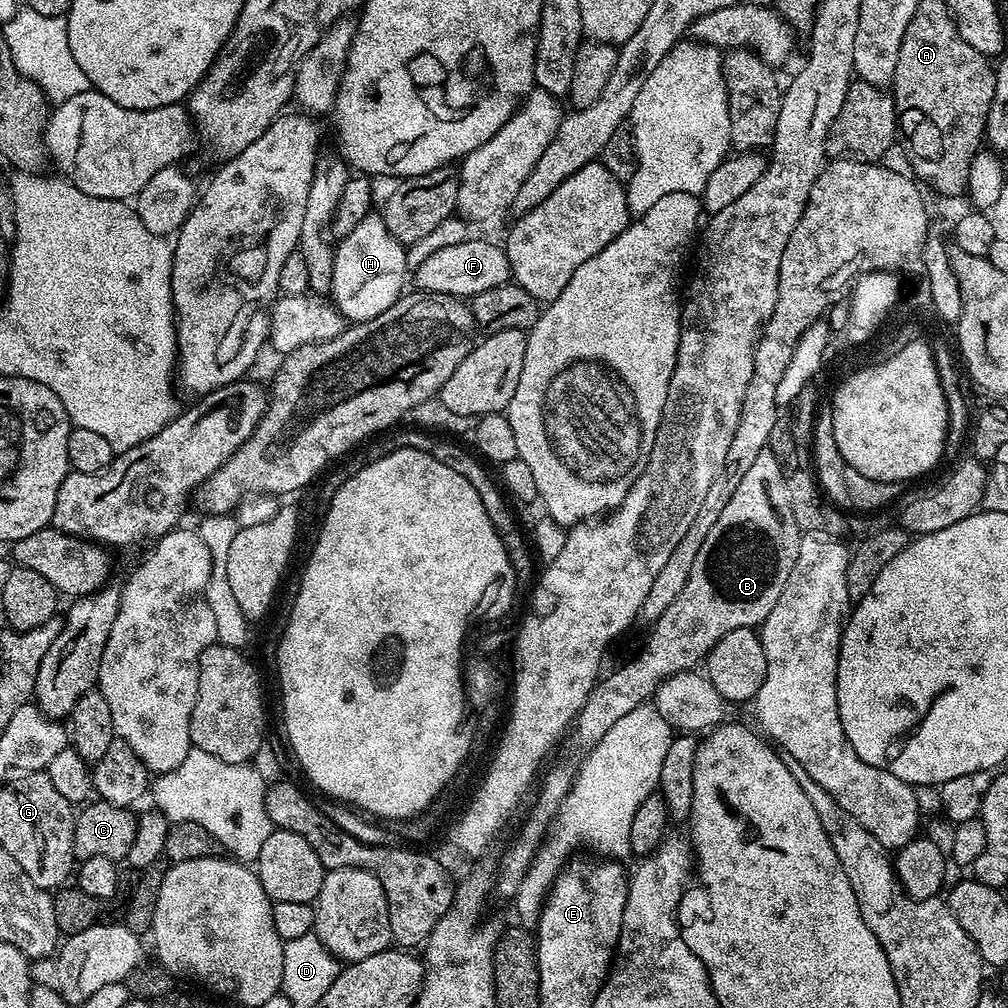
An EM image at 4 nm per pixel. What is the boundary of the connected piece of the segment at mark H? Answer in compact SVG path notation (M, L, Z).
M373 214L362 218L362 222L335 245L330 296L337 311L347 321L378 318L378 314L390 310L390 306L400 299L405 291L404 275L407 272L409 275L405 245L392 237L383 215Z

